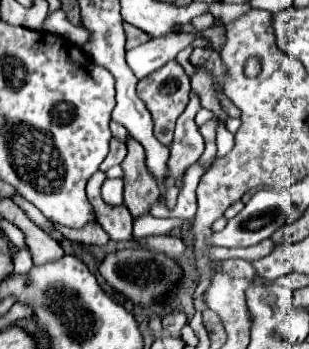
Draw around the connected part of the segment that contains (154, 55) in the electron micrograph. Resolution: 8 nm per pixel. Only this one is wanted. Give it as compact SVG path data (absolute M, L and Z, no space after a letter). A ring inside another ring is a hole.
M168 33L156 39L150 39L148 43L132 49L126 53L126 61L134 75L138 79L148 77L162 65L166 65L170 59L176 59L176 55L186 47L207 47L208 40L204 37L196 38L192 33Z

